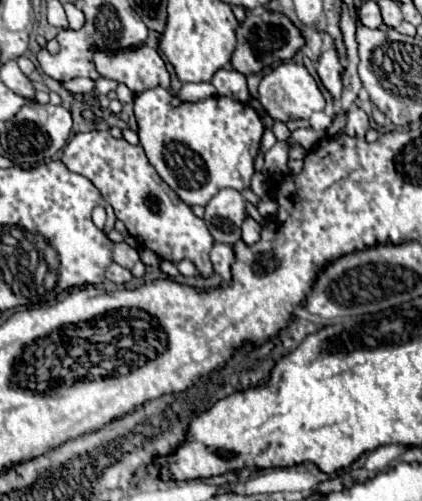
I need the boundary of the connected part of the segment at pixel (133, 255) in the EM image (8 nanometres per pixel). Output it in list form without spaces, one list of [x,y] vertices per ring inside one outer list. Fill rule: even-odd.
[[[121,242],[121,244],[115,244],[115,248],[113,248],[113,260],[115,260],[119,266],[131,270],[131,268],[135,266],[135,262],[139,260],[139,254],[137,254],[135,248],[131,248],[129,244]]]

